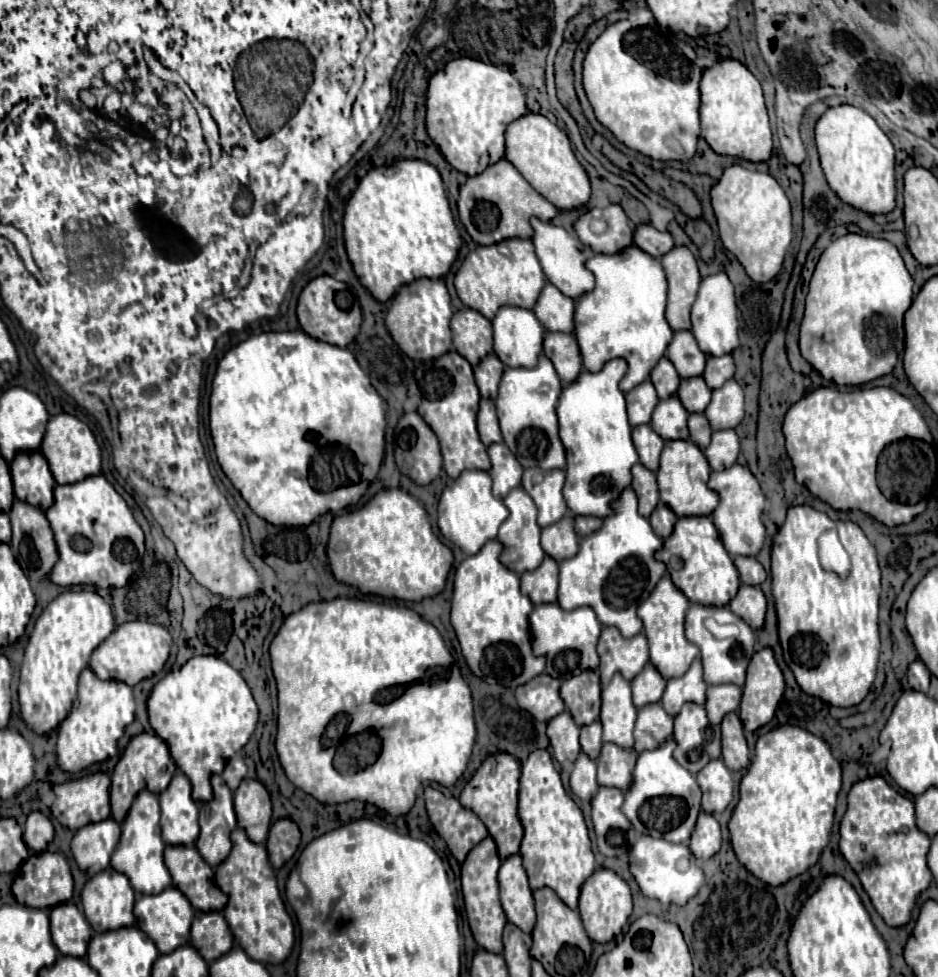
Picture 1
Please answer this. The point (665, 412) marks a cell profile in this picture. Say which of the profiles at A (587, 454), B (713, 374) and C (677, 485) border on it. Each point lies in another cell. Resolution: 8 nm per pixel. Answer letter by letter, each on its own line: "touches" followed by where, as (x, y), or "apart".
A: apart
B: apart
C: touches (676, 439)

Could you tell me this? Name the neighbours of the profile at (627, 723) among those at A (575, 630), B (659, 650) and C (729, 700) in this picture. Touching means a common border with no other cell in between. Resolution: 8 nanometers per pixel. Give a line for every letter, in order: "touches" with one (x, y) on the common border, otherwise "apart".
A: apart
B: apart
C: apart

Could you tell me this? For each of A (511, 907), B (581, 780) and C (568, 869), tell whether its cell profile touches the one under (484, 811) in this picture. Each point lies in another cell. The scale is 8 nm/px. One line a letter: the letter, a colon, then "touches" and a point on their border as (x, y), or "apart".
A: touches (508, 857)
B: apart
C: touches (517, 809)

